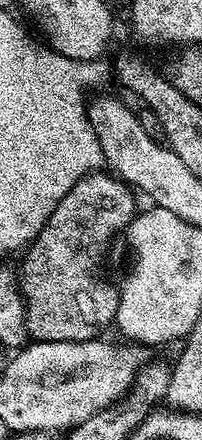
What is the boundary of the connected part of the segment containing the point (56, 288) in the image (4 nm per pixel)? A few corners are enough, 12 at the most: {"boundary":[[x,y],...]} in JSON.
{"boundary":[[87,174],[26,247],[36,342],[90,342],[119,286],[91,275],[137,213],[132,187]]}

